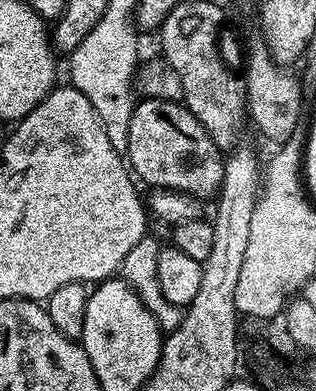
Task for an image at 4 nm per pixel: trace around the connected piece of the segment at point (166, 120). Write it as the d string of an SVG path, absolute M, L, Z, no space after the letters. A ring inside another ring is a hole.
M143 99L136 104L129 119L125 157L134 176L152 190L171 190L194 199L214 198L223 183L224 154L186 105L178 101Z

